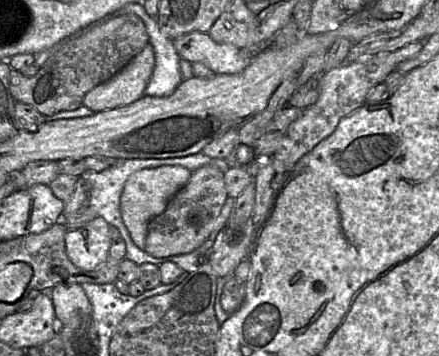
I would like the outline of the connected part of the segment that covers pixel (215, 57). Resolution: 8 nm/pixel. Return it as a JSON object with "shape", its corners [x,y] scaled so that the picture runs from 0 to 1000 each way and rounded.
{"shape":[[[437,87],[394,112],[410,163],[458,174],[490,208],[540,208],[574,171],[558,140],[487,115],[474,90]]]}

